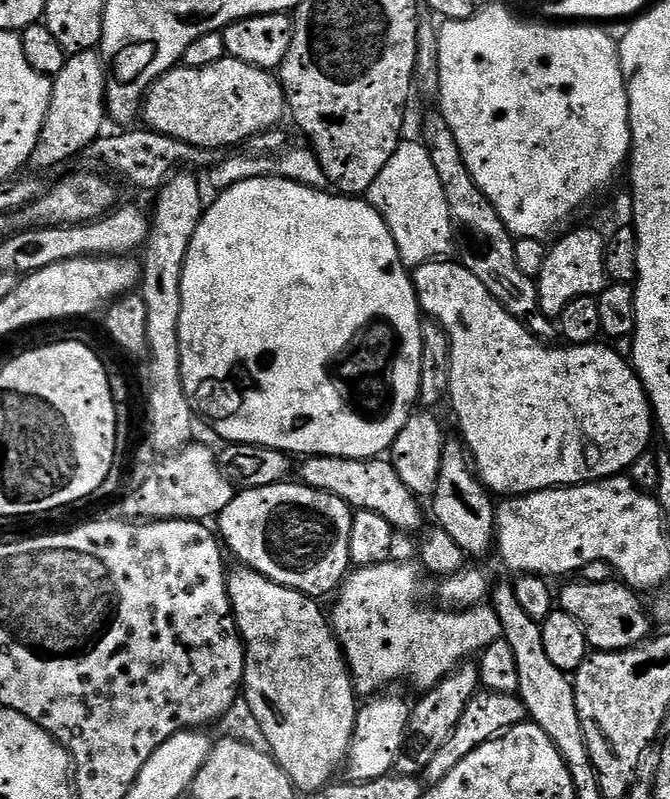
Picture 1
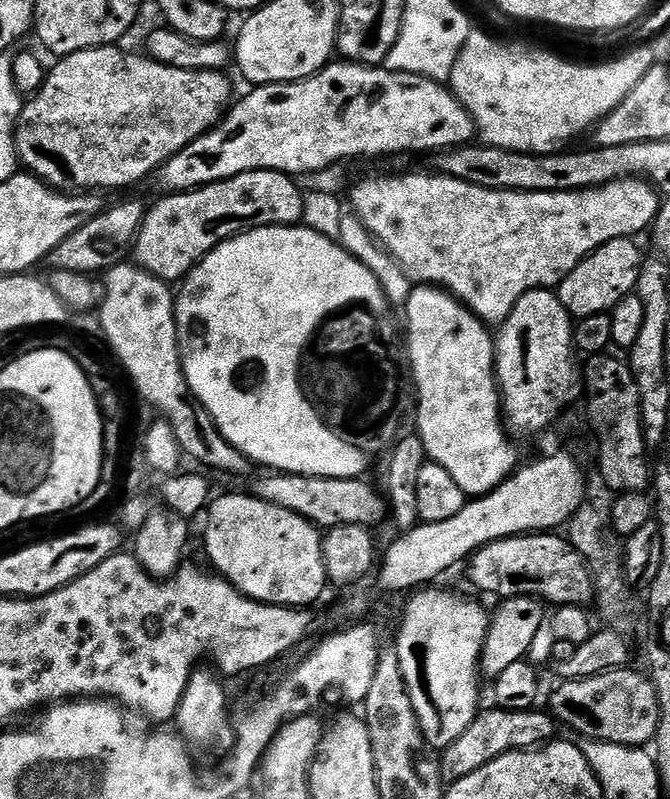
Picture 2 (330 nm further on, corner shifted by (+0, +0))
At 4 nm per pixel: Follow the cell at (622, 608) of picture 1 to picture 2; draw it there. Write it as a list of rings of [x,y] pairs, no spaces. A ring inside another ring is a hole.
[[[525,534],[508,536],[505,540],[495,540],[472,553],[466,561],[468,580],[480,592],[489,592],[495,598],[510,596],[535,596],[541,602],[552,606],[561,604],[587,605],[593,599],[592,576],[588,563],[575,549],[571,542],[560,534]]]

